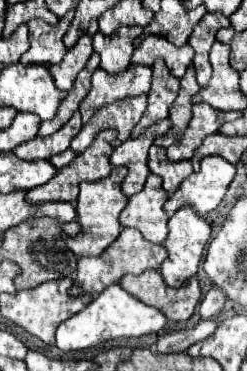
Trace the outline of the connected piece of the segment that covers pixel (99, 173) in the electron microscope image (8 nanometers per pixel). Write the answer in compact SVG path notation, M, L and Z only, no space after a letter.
M105 130L101 134L95 136L93 144L83 152L83 154L77 154L75 160L61 168L49 182L45 182L45 186L39 186L39 188L33 188L33 190L27 190L27 196L25 200L29 204L41 204L41 202L75 202L77 200L77 194L79 194L79 182L83 180L101 180L101 178L107 178L111 174L111 164L109 164L109 156L113 152L111 148L111 140L115 140L117 132L115 130Z

